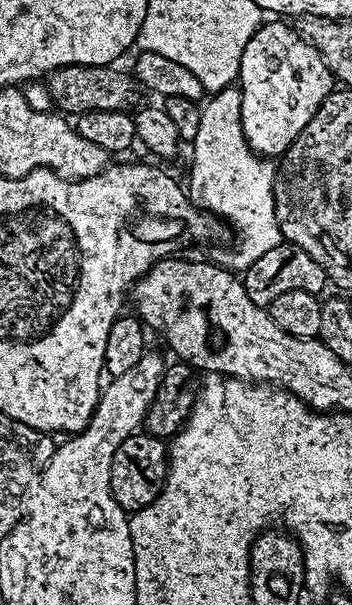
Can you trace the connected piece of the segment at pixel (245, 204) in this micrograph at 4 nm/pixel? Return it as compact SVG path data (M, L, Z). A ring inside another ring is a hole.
M228 87L226 89L220 89L212 92L210 96L206 98L205 104L201 109L200 127L198 128L197 137L193 142L193 148L191 150L193 150L191 153L191 189L189 185L189 196L191 200L199 206L200 210L206 211L208 214L214 215L216 218L218 218L217 216L224 217L224 219L227 220L233 228L235 228L235 233L239 236L239 253L221 254L220 257L217 257L218 264L222 265L223 268L232 271L245 271L250 267L250 265L257 263L257 259L261 255L265 255L265 251L269 251L273 247L277 247L281 244L283 241L283 232L279 230L279 224L275 218L275 174L277 169L270 160L258 156L247 146L247 140L245 139L243 128L241 127L241 95L239 94L238 88Z

